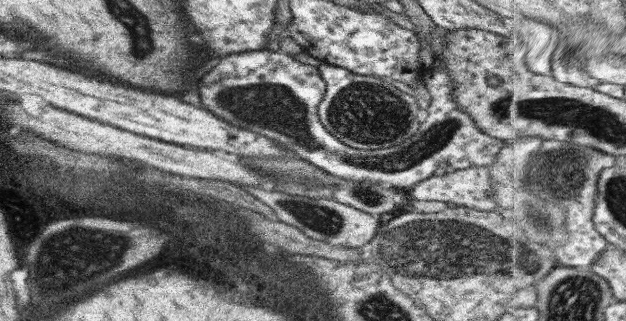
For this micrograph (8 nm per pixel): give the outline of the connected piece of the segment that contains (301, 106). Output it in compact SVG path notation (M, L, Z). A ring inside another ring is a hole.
M437 26L433 32L432 46L435 61L433 62L432 74L424 73L424 87L429 93L430 100L426 100L425 107L428 112L426 120L421 123L420 128L409 140L402 144L394 145L390 148L378 150L358 150L352 148L342 141L339 141L326 127L319 121L317 108L324 98L325 82L320 71L308 64L300 63L280 52L276 48L262 49L257 51L239 52L222 58L202 80L200 80L200 100L202 106L215 114L218 118L229 122L232 126L257 132L274 142L277 142L284 151L296 155L298 159L303 159L314 167L330 173L335 178L354 181L354 184L362 181L370 183L386 184L394 188L409 190L422 180L430 178L434 170L441 162L447 162L454 169L466 169L471 167L486 167L494 163L498 158L498 152L505 143L499 138L492 138L484 134L476 126L476 123L463 111L459 109L459 104L453 100L451 92L451 76L443 66L443 50L445 49L445 36L449 35L447 29Z

